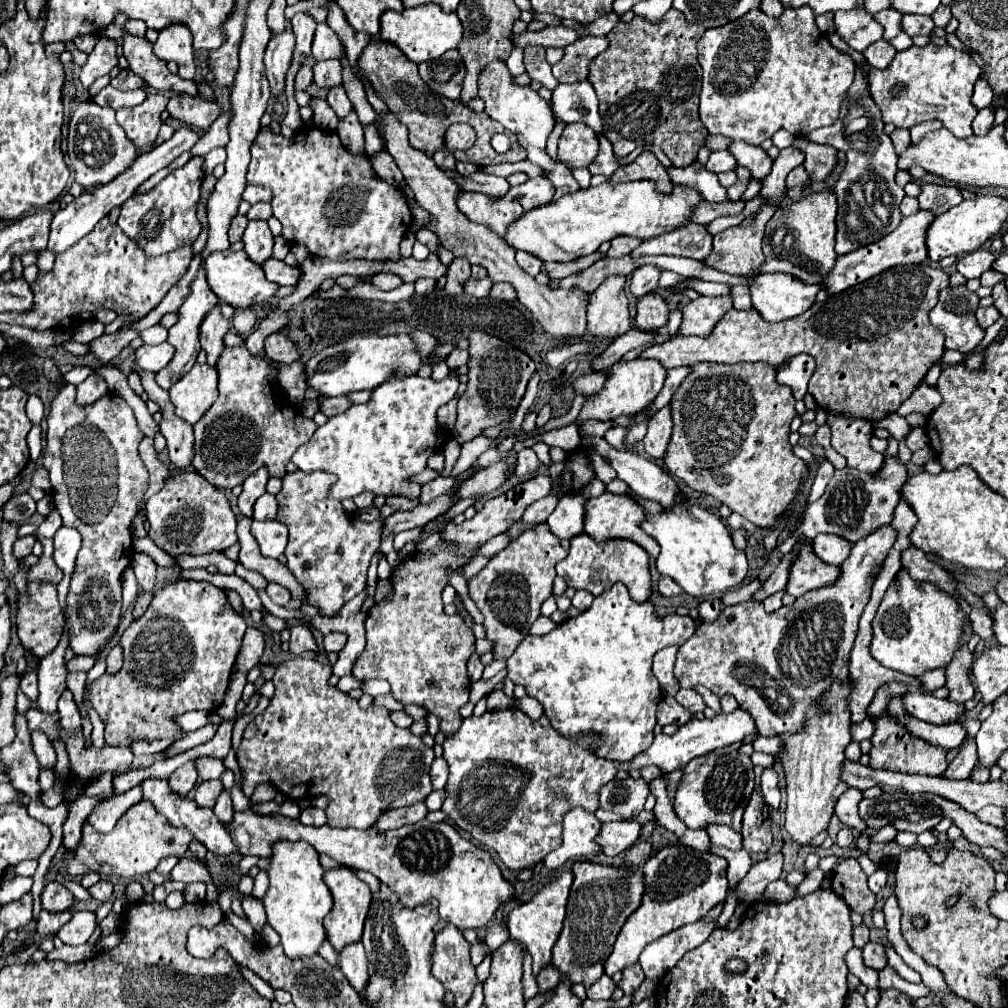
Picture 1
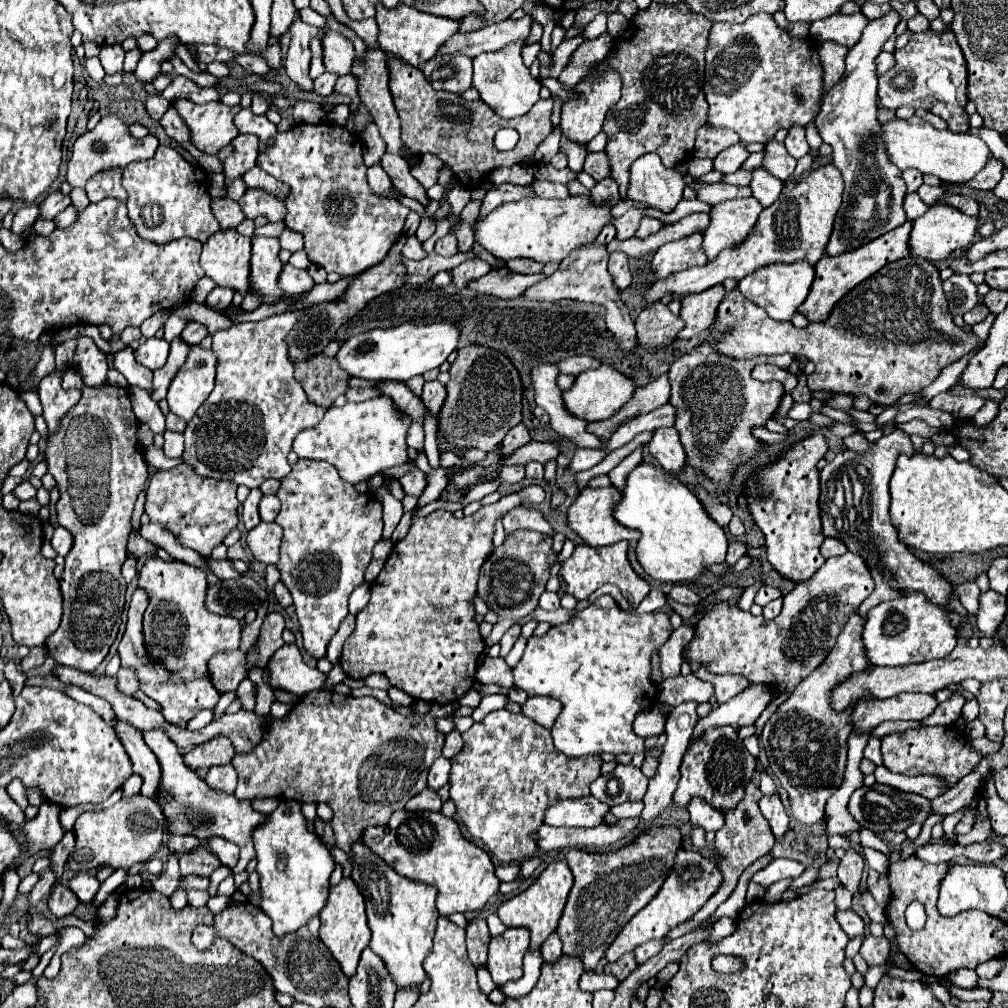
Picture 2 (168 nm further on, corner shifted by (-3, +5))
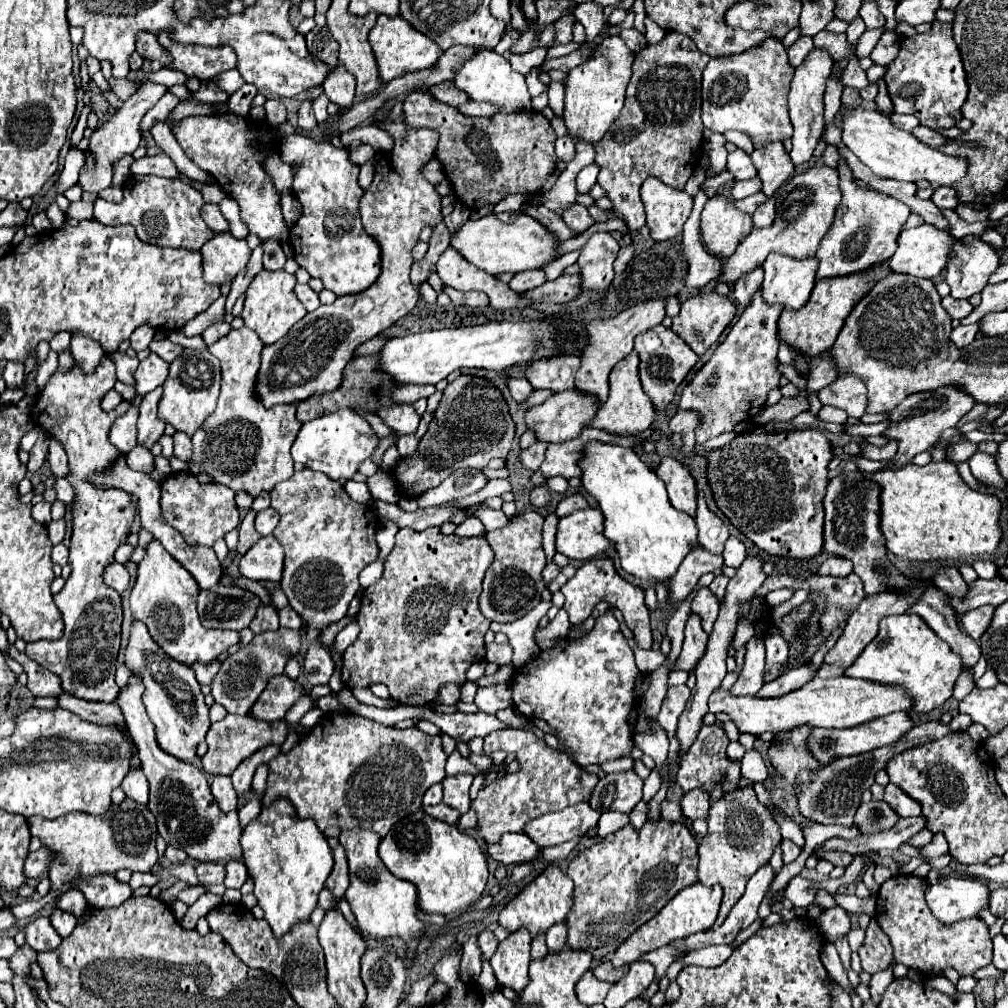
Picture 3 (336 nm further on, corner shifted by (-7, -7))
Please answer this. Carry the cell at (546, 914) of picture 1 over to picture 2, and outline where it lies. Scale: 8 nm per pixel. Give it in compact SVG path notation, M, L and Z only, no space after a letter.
M553 862L543 870L543 874L535 880L533 886L501 904L497 916L509 928L527 928L531 932L531 950L539 950L541 944L555 932L571 886L573 886L573 874L567 862Z

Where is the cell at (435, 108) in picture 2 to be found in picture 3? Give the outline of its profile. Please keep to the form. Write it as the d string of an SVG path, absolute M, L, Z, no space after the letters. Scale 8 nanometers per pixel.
M411 92L403 102L403 114L409 128L431 128L441 134L435 158L443 164L461 204L469 208L497 204L509 194L549 192L565 162L555 154L555 132L549 120L539 112L497 114L493 118L469 118L457 108L447 106L423 92Z

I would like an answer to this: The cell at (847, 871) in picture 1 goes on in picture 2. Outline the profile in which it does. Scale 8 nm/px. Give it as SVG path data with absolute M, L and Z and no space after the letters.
M847 850L847 854L841 858L841 864L839 864L839 870L837 870L837 878L839 878L841 886L855 896L861 894L859 884L861 884L863 866L865 866L863 856L857 854L855 850Z

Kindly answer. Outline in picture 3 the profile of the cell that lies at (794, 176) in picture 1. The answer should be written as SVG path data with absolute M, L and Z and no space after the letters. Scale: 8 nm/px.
M767 142L763 146L755 146L753 164L759 172L759 178L763 180L763 194L773 196L773 192L793 174L795 164L785 150L783 142Z

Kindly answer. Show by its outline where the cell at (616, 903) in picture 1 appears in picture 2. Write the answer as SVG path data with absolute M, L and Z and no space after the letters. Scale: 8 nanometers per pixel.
M661 826L649 828L631 846L617 852L589 854L577 848L569 850L567 864L575 876L575 884L557 928L557 936L563 942L563 954L579 958L585 970L595 970L605 956L605 950L617 938L617 928L621 930L659 892L673 868L675 852L679 848L679 828Z

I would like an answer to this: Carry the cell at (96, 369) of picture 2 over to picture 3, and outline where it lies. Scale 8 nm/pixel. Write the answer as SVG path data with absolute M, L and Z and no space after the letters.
M71 332L71 346L69 346L69 350L71 350L71 354L75 356L75 360L79 362L79 366L85 372L93 372L93 368L105 356L103 348L91 336L85 336L83 332Z

